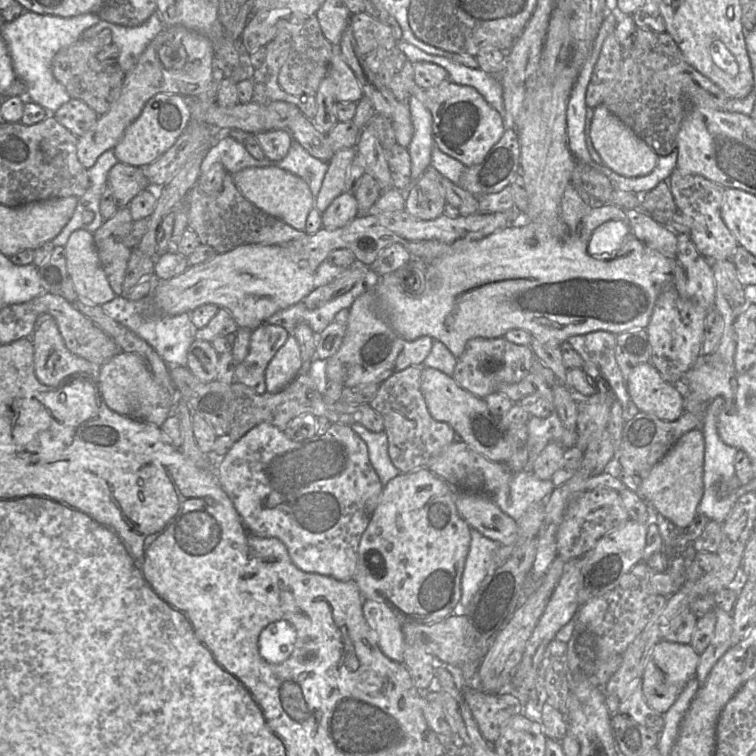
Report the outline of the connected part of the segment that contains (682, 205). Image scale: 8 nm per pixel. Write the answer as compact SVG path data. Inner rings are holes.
M675 171L667 181L677 207L676 212L682 215L682 225L687 227L687 231L680 234L687 234L707 259L730 260L739 245L721 217L721 204L726 188L702 176L681 175Z

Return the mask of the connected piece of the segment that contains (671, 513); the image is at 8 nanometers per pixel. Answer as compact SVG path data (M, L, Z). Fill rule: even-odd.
M702 430L685 433L644 477L640 477L635 491L656 513L679 530L688 528L698 515L698 506L705 490L704 452Z

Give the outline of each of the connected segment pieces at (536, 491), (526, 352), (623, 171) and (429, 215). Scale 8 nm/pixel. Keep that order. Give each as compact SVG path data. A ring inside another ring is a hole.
M531 470L514 474L492 498L499 508L515 521L522 518L531 505L545 499L555 489L551 480L541 480Z
M504 337L475 338L466 344L451 376L455 382L474 396L484 399L496 393L500 384L518 383L532 373L534 354L529 345L517 345Z
M603 104L597 106L597 108L594 109L594 114L593 114L593 117L592 117L592 120L591 120L591 124L590 124L590 120L587 120L587 117L586 117L585 134L586 134L586 137L590 137L590 139L591 139L591 141L593 143L594 148L599 153L600 161L605 166L607 166L612 171L614 171L615 173L617 173L617 174L619 174L621 176L625 176L625 177L645 176L645 175L649 174L650 172L652 172L654 170L654 168L656 167L656 165L657 165L659 156L640 137L638 137L630 127L628 127L617 116L615 116L613 113L611 113Z
M430 166L411 187L405 205L409 214L421 220L433 220L443 214L447 203L439 176L442 175Z

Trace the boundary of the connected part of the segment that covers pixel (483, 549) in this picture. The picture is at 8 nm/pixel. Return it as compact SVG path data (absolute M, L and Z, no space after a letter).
M470 529L471 541L461 579L461 599L453 614L463 615L491 570L491 559L500 543Z

